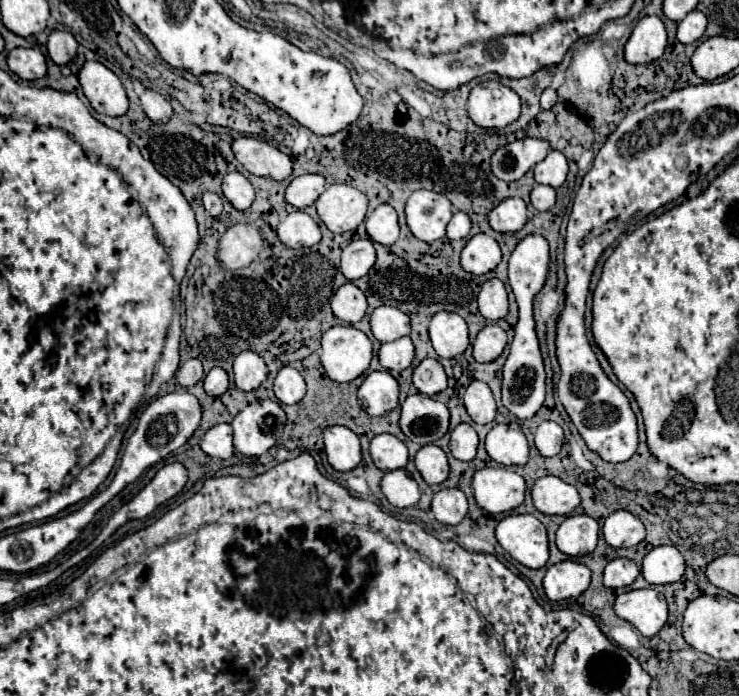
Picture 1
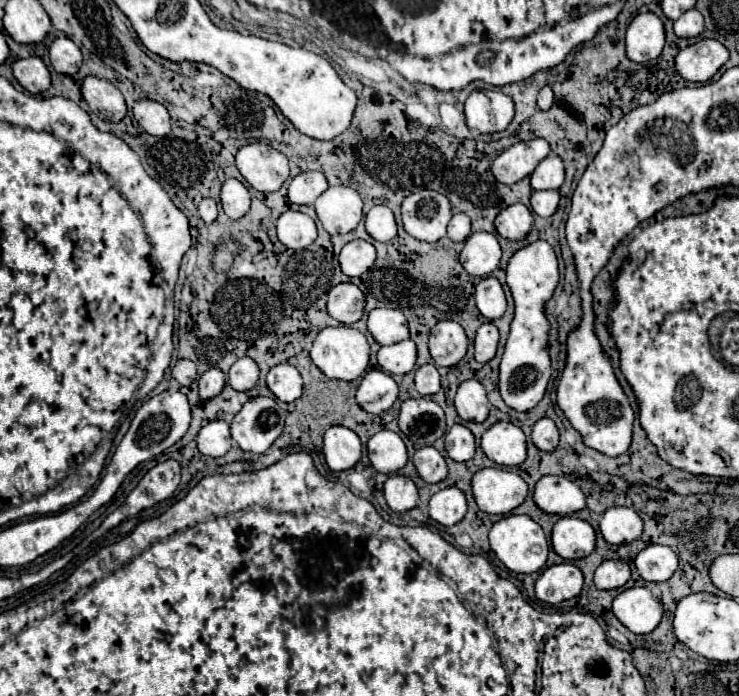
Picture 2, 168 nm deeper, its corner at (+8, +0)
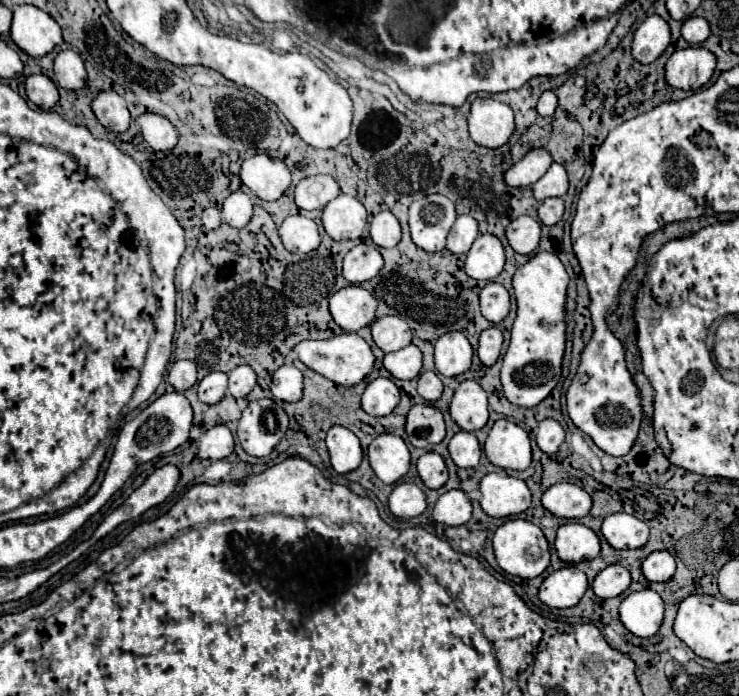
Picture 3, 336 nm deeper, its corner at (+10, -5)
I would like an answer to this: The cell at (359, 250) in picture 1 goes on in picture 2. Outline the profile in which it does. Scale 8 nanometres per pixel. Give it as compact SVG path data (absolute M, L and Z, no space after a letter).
M352 240L340 252L340 268L346 276L362 276L372 268L376 260L376 250L366 240Z

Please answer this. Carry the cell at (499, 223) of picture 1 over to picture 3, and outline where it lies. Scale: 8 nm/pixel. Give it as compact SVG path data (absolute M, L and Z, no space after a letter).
M528 215L518 217L508 225L506 237L516 253L530 255L540 243L540 223Z

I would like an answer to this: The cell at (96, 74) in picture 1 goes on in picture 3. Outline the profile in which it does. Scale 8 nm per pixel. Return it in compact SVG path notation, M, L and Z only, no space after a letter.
M114 91L100 93L92 101L92 111L96 119L106 127L106 131L124 133L130 125L130 111L126 107L126 101Z

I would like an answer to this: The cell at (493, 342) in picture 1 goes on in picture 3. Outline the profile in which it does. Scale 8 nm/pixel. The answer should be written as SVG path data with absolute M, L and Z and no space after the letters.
M490 327L480 335L480 345L478 345L478 357L480 361L490 367L496 363L496 359L500 357L500 349L502 349L502 331L498 327Z

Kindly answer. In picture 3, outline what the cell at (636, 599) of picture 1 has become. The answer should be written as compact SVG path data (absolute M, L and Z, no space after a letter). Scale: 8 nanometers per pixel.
M652 591L630 593L620 605L620 621L636 637L652 637L664 619L664 601Z

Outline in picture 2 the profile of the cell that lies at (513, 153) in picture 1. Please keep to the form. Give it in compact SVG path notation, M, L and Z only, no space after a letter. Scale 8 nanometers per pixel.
M544 138L516 142L500 156L496 156L490 170L498 182L514 184L524 176L532 174L538 162L544 160L548 154L550 154L550 144Z

